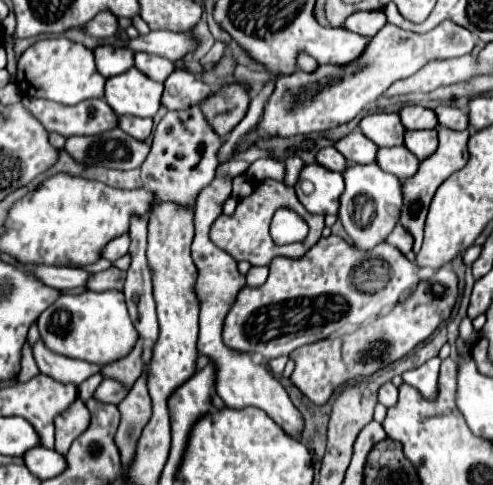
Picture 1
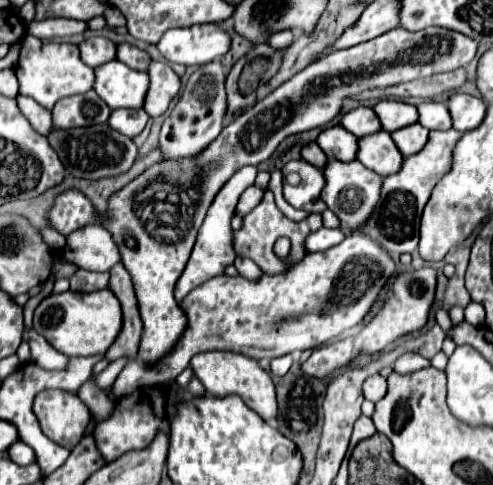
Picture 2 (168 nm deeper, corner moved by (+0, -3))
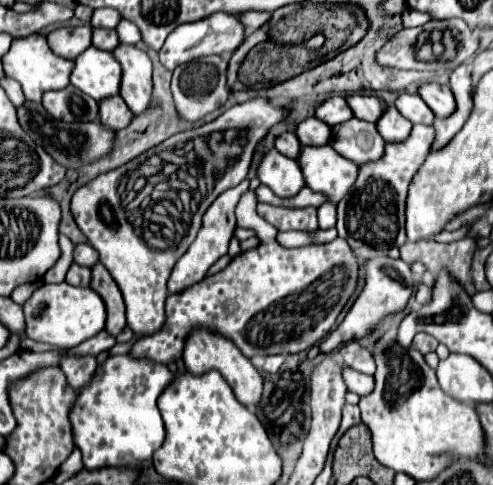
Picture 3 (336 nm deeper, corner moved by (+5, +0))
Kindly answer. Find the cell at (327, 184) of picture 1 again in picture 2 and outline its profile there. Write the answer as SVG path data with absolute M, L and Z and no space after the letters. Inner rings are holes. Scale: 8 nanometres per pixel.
M301 159L301 161L289 161L283 167L283 171L301 175L299 187L293 187L289 183L283 185L283 195L295 209L303 209L307 213L323 213L327 209L325 201L321 199L321 191L325 187L325 175L321 169Z

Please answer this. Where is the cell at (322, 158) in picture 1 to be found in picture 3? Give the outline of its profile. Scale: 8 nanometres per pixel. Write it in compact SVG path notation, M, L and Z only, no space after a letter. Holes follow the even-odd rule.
M284 132L284 134L280 134L280 136L276 138L276 142L274 142L274 148L276 148L280 154L288 156L288 158L296 158L296 154L300 154L300 142L298 142L298 138L296 138L294 132Z

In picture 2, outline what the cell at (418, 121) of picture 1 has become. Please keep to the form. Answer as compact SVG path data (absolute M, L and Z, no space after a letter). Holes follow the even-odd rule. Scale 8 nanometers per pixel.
M379 101L375 107L375 113L383 125L385 131L393 133L401 127L409 127L417 123L417 107L401 101Z

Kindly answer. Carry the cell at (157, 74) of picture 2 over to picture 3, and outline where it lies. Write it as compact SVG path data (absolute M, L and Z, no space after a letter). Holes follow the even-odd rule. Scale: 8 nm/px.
M128 44L116 46L112 56L122 66L120 98L124 98L128 108L138 116L152 100L152 62L144 50Z

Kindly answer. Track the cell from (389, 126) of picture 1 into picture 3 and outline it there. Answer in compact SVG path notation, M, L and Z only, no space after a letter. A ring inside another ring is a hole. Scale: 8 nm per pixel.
M332 96L332 98L324 100L322 104L318 104L314 114L318 120L326 122L328 126L340 124L340 122L346 122L352 118L352 110L348 110L348 104L340 96Z

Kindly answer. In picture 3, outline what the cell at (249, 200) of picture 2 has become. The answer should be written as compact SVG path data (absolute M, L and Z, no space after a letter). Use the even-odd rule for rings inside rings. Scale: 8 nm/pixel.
M246 192L238 206L236 206L236 222L240 228L252 228L256 230L260 244L248 252L240 252L232 262L218 274L208 276L200 280L196 286L190 286L188 290L182 290L180 294L170 294L166 300L166 320L162 328L150 336L144 336L138 340L132 348L134 358L148 358L152 362L170 364L176 358L182 356L182 346L186 334L190 334L192 326L208 326L222 336L230 338L240 352L244 352L248 358L252 356L266 356L266 354L298 354L308 348L312 348L318 340L322 340L330 328L334 326L340 310L348 302L350 294L356 288L356 276L358 276L358 262L352 254L352 248L348 242L342 242L340 238L328 242L328 244L312 244L302 248L284 248L276 242L276 230L256 214L256 194Z

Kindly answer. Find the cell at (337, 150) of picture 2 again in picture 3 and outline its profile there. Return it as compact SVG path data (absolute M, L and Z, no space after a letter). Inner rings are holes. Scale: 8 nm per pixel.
M306 118L296 126L296 136L302 146L322 146L330 142L330 126L318 118Z

